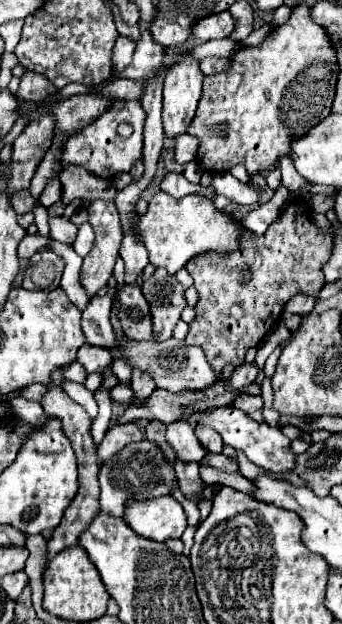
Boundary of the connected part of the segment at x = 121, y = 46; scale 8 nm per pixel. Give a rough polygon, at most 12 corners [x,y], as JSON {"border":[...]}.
{"border":[[119,35],[113,51],[113,73],[129,67],[135,53],[133,39]]}

